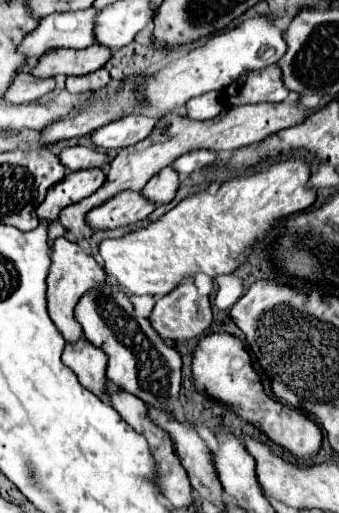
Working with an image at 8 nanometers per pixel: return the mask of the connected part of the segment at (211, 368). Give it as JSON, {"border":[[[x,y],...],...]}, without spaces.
{"border":[[[211,333],[211,335],[203,337],[193,351],[193,377],[195,377],[197,391],[205,389],[207,395],[225,403],[233,413],[237,413],[245,421],[253,423],[255,427],[259,427],[277,445],[285,447],[295,457],[307,459],[319,451],[323,435],[321,435],[321,429],[317,427],[317,423],[313,419],[309,419],[303,411],[283,405],[283,403],[275,401],[273,397],[265,395],[259,373],[253,369],[251,357],[245,351],[245,345],[241,339],[237,339],[229,333]]]}

